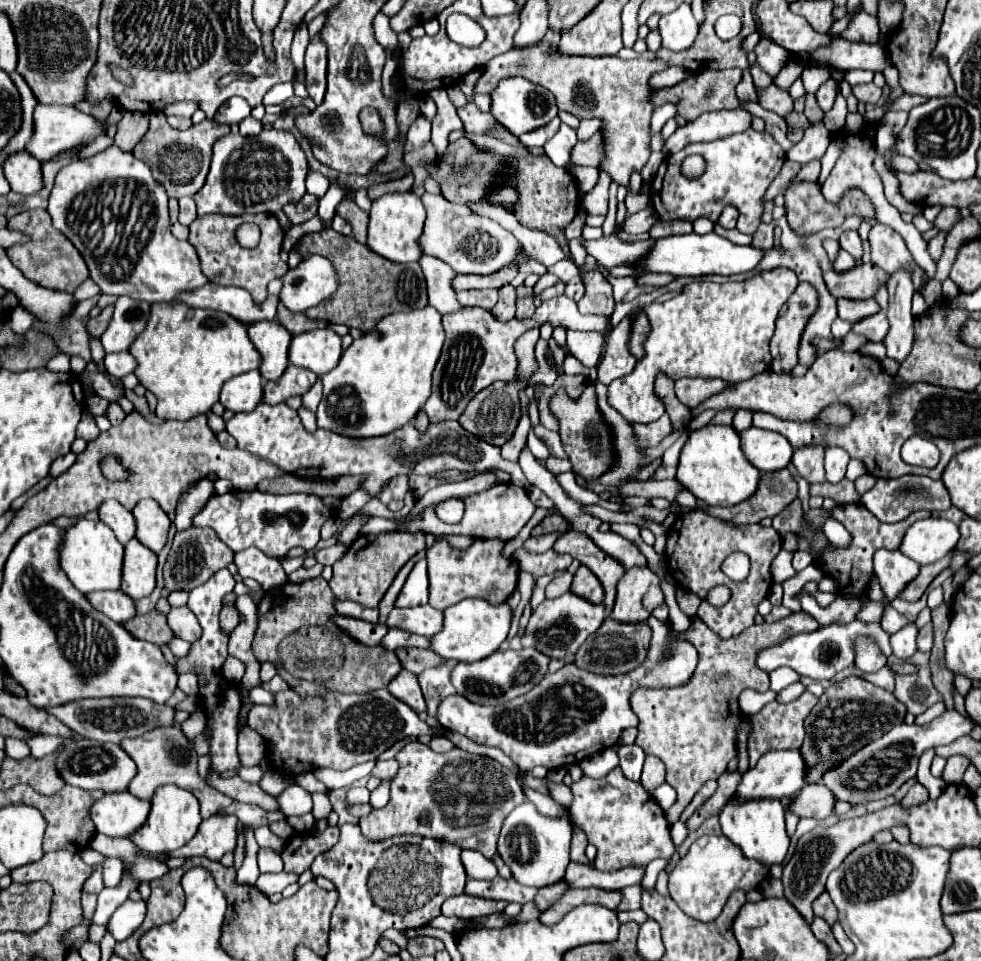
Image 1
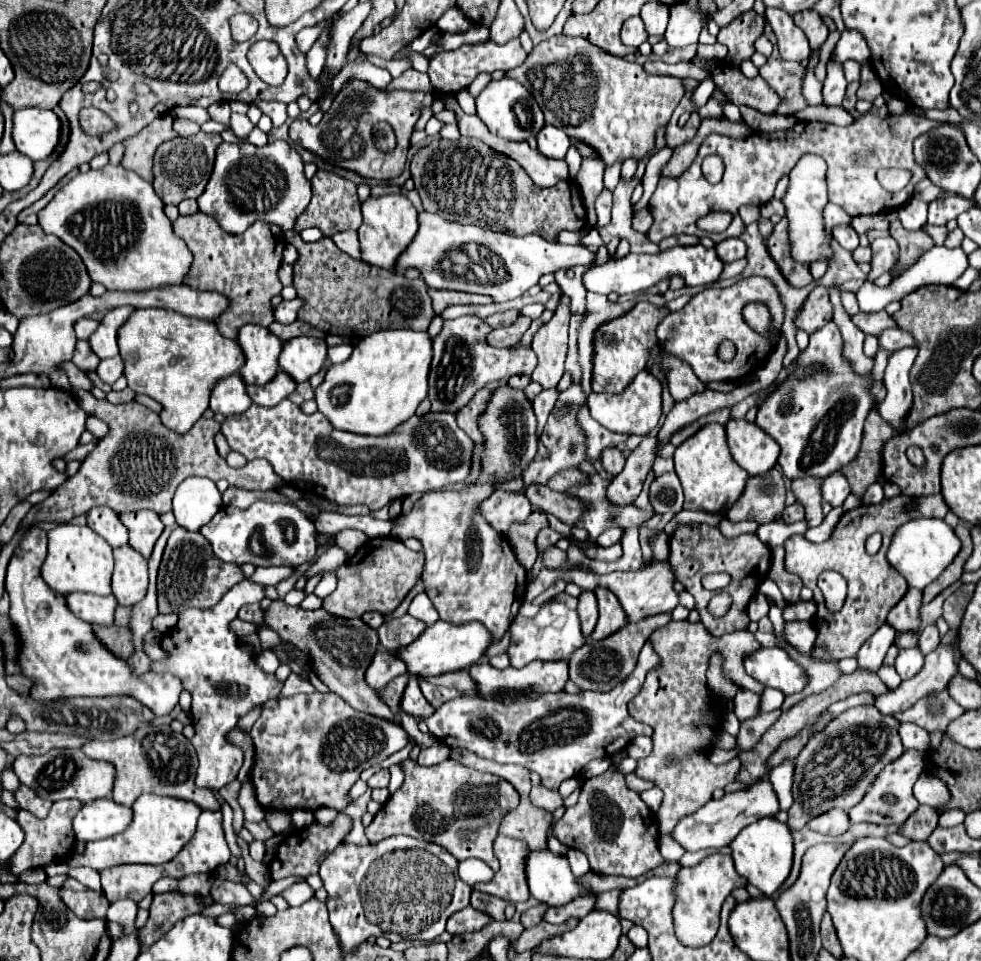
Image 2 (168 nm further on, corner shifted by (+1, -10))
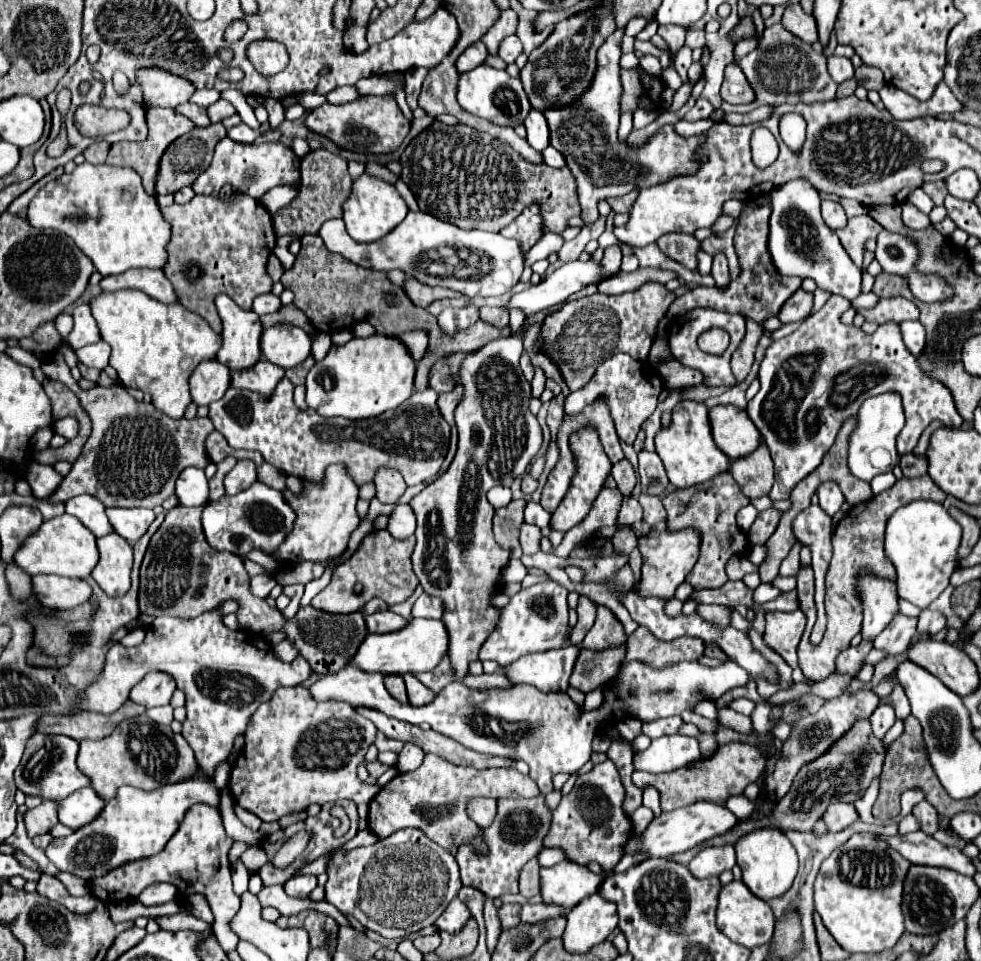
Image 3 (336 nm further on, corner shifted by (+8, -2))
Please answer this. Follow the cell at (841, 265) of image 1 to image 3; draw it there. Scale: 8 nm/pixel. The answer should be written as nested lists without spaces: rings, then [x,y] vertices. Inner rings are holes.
[[[830,295],[826,305],[818,313],[814,313],[806,321],[802,321],[802,325],[792,335],[788,335],[780,341],[774,341],[768,347],[766,357],[760,365],[760,375],[758,375],[760,391],[748,403],[746,413],[754,421],[758,431],[762,433],[762,439],[768,445],[770,455],[774,459],[776,483],[774,483],[772,491],[768,493],[772,501],[790,497],[792,487],[798,481],[802,481],[810,471],[814,471],[818,467],[818,463],[822,463],[822,457],[832,447],[836,431],[840,429],[842,421],[846,417],[856,415],[862,401],[872,395],[886,393],[886,391],[898,391],[902,395],[906,425],[896,439],[898,453],[912,451],[918,443],[918,437],[922,435],[922,431],[926,429],[926,425],[930,421],[939,419],[946,425],[962,423],[962,417],[958,415],[958,411],[954,407],[954,399],[952,399],[950,391],[940,381],[930,379],[920,371],[916,357],[906,349],[906,345],[902,341],[898,325],[884,323],[876,329],[876,333],[866,335],[862,329],[858,329],[854,325],[844,325],[840,321],[840,315],[850,306],[850,301],[842,295]]]

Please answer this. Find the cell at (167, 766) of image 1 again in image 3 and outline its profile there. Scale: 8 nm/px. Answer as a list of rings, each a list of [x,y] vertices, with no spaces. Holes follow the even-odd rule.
[[[148,715],[122,721],[108,737],[100,741],[80,741],[78,769],[92,779],[94,791],[104,799],[114,799],[118,787],[132,785],[138,789],[158,789],[162,785],[180,783],[196,777],[198,763],[186,739],[174,733],[170,725],[160,725]]]

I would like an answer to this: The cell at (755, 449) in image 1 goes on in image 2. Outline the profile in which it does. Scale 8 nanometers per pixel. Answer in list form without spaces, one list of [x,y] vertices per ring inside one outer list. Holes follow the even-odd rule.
[[[729,419],[725,431],[731,457],[749,475],[761,475],[775,467],[779,447],[755,423],[749,423],[747,419]]]

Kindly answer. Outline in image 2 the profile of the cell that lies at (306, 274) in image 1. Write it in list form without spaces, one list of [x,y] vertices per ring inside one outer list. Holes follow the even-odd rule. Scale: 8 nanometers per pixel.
[[[293,299],[293,301],[283,301],[281,305],[275,307],[273,311],[273,319],[279,323],[293,323],[297,319],[297,311],[301,309],[303,301],[301,299]]]

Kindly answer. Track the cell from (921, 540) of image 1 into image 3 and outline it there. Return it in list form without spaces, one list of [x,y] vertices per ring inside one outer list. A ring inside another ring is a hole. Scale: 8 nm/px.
[[[914,501],[900,507],[886,525],[884,551],[898,573],[898,595],[912,605],[926,609],[946,587],[956,569],[956,551],[962,529],[948,511],[932,501]]]

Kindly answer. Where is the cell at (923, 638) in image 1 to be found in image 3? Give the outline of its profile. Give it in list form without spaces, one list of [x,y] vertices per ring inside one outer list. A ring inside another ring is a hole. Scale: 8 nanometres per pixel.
[[[924,609],[920,613],[920,619],[918,619],[918,633],[928,633],[928,635],[934,635],[938,631],[942,631],[946,627],[946,619],[936,613],[936,611],[930,611],[930,609]]]

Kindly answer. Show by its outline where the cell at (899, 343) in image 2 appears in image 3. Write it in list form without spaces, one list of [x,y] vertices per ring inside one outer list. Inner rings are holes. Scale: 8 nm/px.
[[[904,321],[900,325],[900,331],[902,331],[902,339],[904,339],[906,347],[912,351],[912,355],[920,355],[920,351],[924,349],[924,339],[926,339],[922,323],[920,321]]]

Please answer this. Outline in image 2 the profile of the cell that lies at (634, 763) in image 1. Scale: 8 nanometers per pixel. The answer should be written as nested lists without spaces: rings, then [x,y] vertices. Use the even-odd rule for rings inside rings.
[[[649,789],[649,791],[643,791],[643,793],[641,793],[641,799],[643,799],[643,803],[655,813],[655,811],[659,809],[661,801],[663,801],[663,791],[661,791],[661,789]]]

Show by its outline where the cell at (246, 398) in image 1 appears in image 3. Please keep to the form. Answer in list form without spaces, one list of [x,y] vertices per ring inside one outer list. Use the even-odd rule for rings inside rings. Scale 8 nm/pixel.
[[[216,359],[202,361],[190,377],[190,393],[196,405],[210,405],[222,399],[230,387],[230,369]]]

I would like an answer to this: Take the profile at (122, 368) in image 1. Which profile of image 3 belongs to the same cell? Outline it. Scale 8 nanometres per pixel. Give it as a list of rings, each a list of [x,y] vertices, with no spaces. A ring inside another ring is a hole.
[[[100,341],[100,343],[94,343],[94,345],[86,345],[82,349],[76,351],[76,357],[78,361],[82,361],[84,365],[88,367],[96,367],[96,369],[104,369],[108,365],[108,357],[110,357],[110,345]]]

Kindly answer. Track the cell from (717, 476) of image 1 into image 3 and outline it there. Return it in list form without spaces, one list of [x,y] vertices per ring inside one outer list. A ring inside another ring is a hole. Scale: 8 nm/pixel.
[[[682,401],[676,405],[676,409],[672,411],[670,427],[662,429],[656,435],[656,453],[664,461],[668,479],[676,489],[686,489],[714,479],[714,475],[720,475],[720,471],[728,471],[732,465],[732,461],[726,459],[726,455],[722,455],[722,451],[718,451],[716,443],[712,441],[706,405],[694,401]]]

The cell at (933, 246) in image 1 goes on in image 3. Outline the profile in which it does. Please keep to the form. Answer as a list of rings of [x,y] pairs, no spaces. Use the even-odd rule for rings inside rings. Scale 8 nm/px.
[[[910,201],[902,203],[902,219],[912,229],[926,229],[930,225],[928,215],[924,215],[922,211],[918,211]]]

